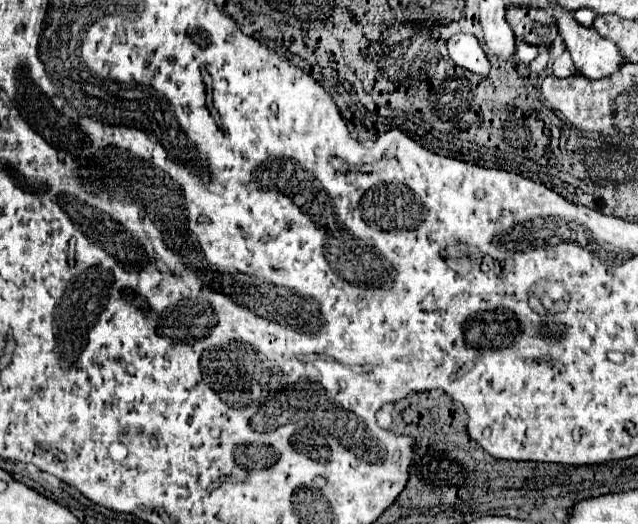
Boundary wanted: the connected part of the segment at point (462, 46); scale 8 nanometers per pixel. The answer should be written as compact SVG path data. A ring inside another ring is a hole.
M456 33L448 39L448 55L464 69L478 73L478 75L488 75L490 63L486 59L486 53L482 51L478 39L468 33Z

